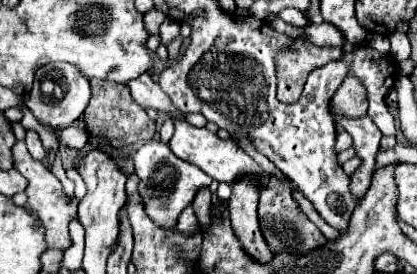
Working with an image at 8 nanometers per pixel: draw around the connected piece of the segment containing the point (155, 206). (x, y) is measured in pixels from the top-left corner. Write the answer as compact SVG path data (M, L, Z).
M159 139L147 141L133 155L133 161L135 161L135 173L139 177L139 197L145 207L145 213L157 227L161 227L165 231L173 231L177 227L177 219L179 219L181 211L195 199L197 191L201 191L213 183L213 179L209 175L205 175L201 169L175 157L173 151L169 149L169 145Z

